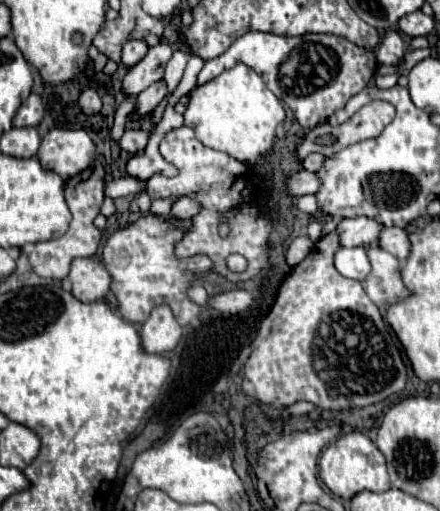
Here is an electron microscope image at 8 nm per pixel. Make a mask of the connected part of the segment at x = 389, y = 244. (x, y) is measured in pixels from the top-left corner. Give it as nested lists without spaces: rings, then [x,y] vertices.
[[[388,227],[388,229],[384,229],[384,233],[378,239],[378,245],[384,251],[392,253],[394,257],[398,257],[400,261],[406,261],[408,253],[410,253],[408,233],[406,233],[406,229],[400,229],[400,227]]]

